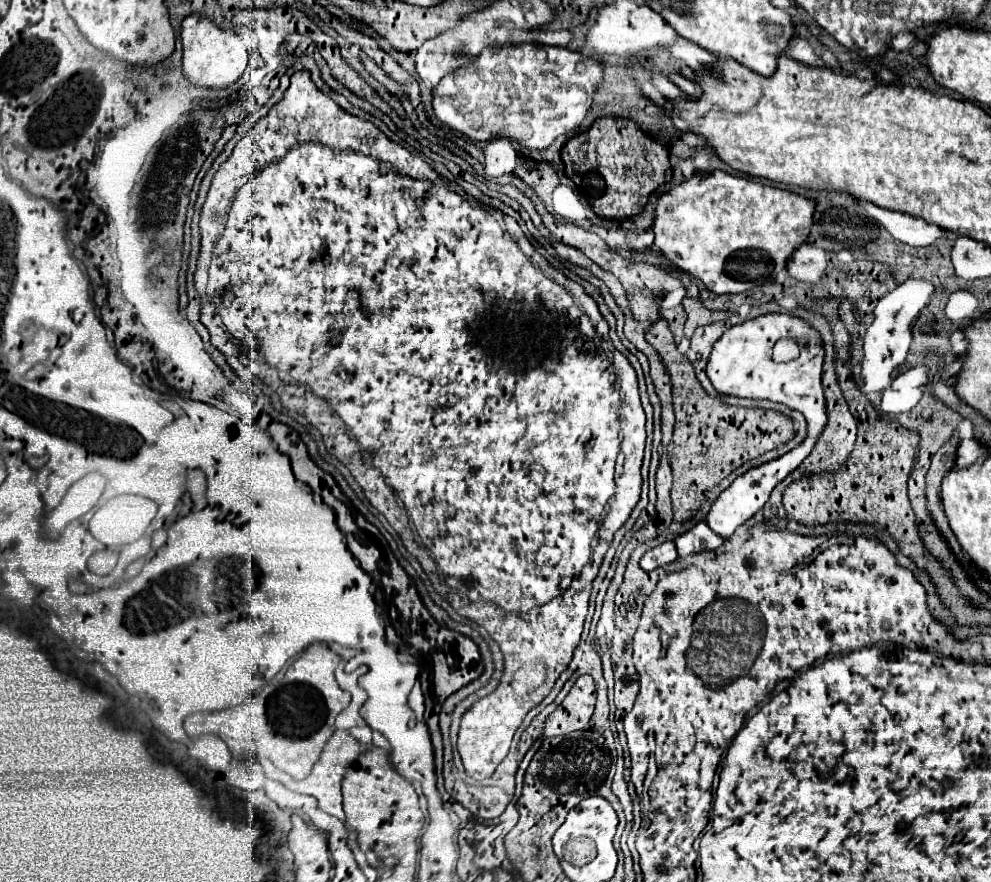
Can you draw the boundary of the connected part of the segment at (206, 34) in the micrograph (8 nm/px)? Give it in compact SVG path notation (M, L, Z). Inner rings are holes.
M192 14L182 22L182 72L192 86L202 88L228 88L234 84L248 66L248 50L244 48L242 40L232 30L220 30L210 18L200 14Z

